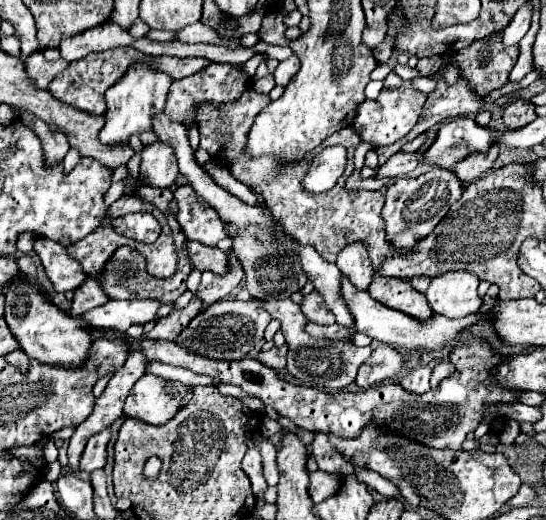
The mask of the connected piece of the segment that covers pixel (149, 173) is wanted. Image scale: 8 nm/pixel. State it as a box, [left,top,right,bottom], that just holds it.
[141,143,177,187]

